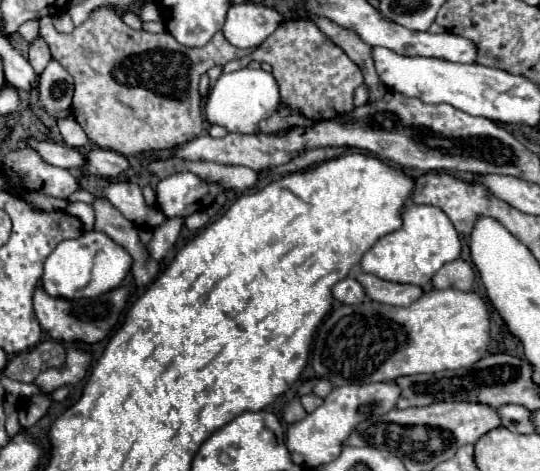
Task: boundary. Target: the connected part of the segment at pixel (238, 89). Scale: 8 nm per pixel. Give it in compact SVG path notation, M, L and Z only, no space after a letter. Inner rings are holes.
M251 62L252 68L241 68L237 72L221 74L219 80L213 86L211 96L205 102L205 116L211 124L225 126L229 132L241 132L241 134L255 134L259 130L259 124L273 116L281 104L279 96L279 84L273 78L271 72L265 70L253 70L258 68L257 62Z

